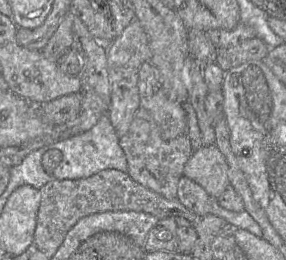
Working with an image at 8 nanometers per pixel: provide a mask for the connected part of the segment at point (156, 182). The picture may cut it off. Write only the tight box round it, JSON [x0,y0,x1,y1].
[119,107,194,199]

